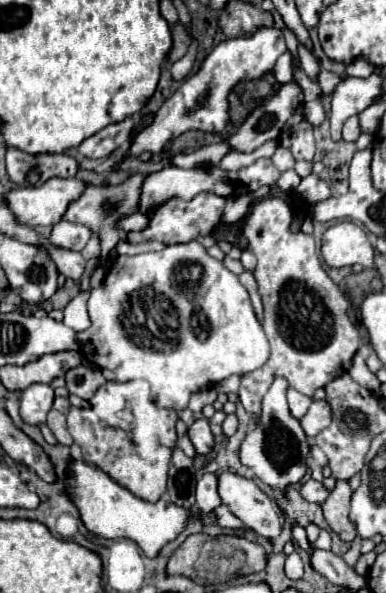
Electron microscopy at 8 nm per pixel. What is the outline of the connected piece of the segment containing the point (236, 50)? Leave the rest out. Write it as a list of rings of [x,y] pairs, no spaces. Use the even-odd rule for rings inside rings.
[[[262,27],[250,37],[234,37],[218,43],[208,57],[204,59],[198,73],[188,77],[172,97],[164,101],[164,105],[158,109],[154,121],[144,127],[134,139],[128,149],[128,155],[140,157],[144,151],[148,153],[160,153],[162,147],[180,137],[186,131],[206,131],[206,133],[220,133],[228,119],[230,119],[230,105],[228,95],[240,81],[258,79],[274,69],[276,59],[286,51],[284,35],[276,27]]]

